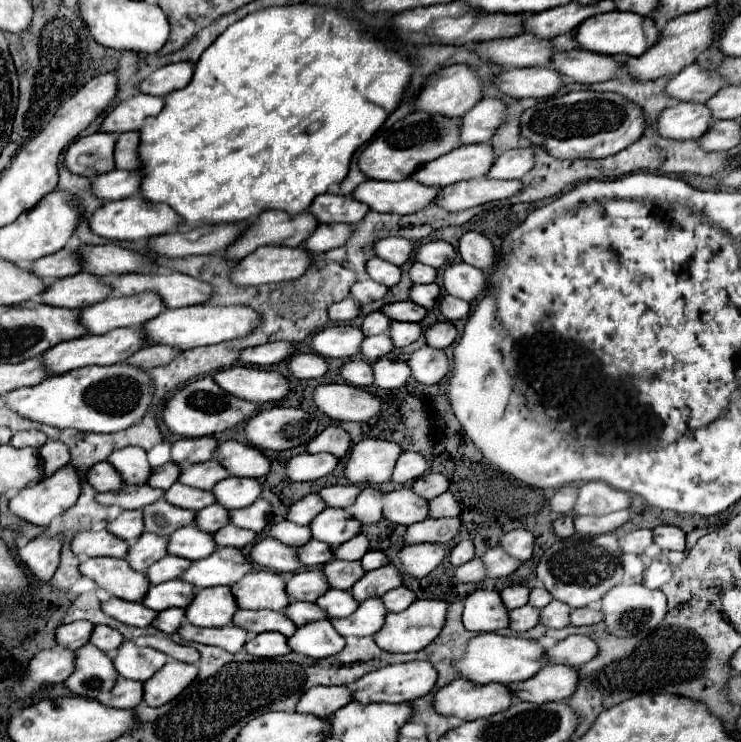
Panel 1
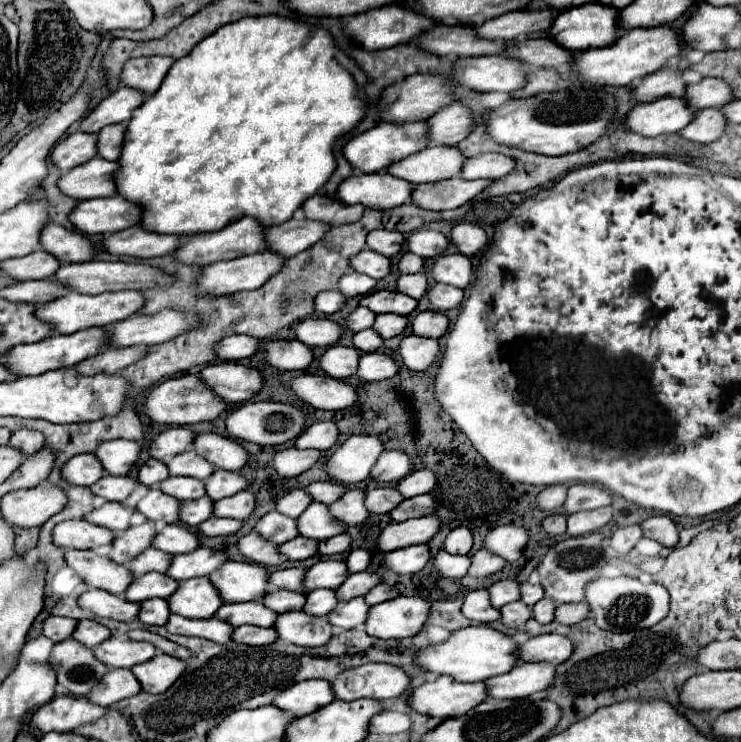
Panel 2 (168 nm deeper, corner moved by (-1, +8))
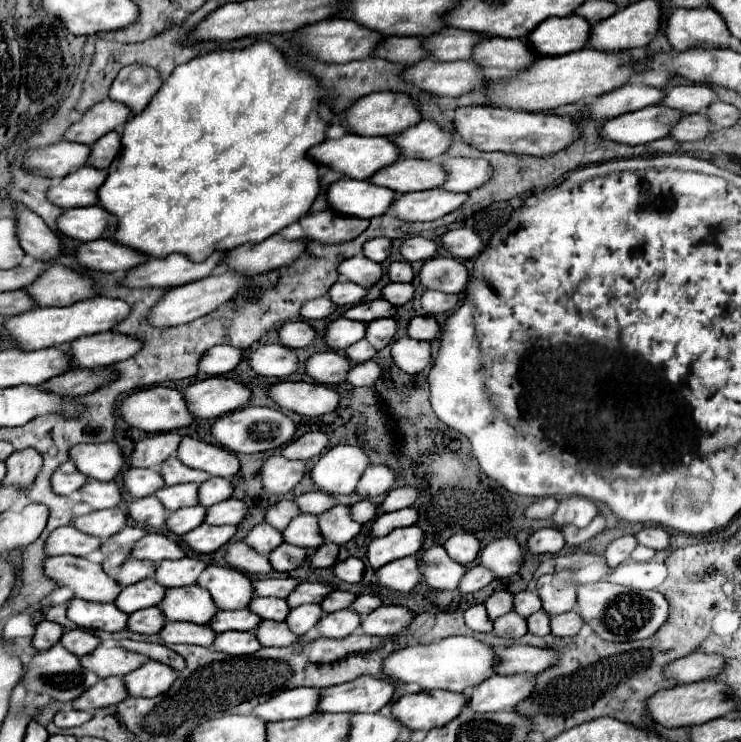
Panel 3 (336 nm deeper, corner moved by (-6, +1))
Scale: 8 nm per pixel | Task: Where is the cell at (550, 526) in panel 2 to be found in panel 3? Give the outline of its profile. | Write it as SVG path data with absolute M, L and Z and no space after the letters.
M546 527L536 531L530 539L528 539L528 549L534 555L542 555L542 553L556 553L564 547L564 535L558 527Z

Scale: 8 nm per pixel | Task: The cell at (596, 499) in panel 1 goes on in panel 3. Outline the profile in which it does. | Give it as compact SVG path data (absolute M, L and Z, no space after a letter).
M568 497L560 501L556 513L552 515L552 521L556 527L564 527L564 525L586 527L596 515L598 515L598 507L594 501L586 497Z

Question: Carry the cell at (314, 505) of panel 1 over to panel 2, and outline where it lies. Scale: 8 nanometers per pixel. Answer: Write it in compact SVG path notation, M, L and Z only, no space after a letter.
M297 488L297 490L291 490L287 492L283 498L277 500L277 506L275 510L289 516L289 518L299 518L301 512L311 504L311 496L307 496L305 490Z

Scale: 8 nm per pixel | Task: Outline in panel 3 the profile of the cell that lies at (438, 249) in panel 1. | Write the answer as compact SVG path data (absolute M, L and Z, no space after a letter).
M416 235L416 237L408 237L402 243L400 253L402 253L404 261L414 263L414 261L428 261L428 259L432 259L436 255L436 249L438 249L436 241Z

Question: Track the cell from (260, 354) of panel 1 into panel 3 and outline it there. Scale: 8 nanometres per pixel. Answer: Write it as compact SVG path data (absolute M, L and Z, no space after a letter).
M216 345L204 353L200 359L200 373L206 375L224 375L242 361L242 349L236 349L232 345Z

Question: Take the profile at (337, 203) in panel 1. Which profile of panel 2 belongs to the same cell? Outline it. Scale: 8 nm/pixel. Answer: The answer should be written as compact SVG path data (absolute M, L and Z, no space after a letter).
M313 196L303 204L303 212L309 220L317 220L329 226L335 224L351 224L357 222L363 216L363 206L361 204L343 204L337 198L329 196Z

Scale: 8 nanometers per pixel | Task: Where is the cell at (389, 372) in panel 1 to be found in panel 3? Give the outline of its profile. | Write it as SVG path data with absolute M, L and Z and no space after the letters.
M364 361L348 371L348 383L354 387L372 387L382 377L382 369L376 361Z

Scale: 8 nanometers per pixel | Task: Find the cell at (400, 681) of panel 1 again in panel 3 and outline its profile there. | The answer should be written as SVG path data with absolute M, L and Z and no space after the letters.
M370 675L356 677L344 685L320 691L320 709L330 713L376 713L394 697L394 685L388 679Z

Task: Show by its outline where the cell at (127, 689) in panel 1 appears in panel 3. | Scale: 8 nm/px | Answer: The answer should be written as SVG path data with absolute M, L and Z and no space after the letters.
M106 677L100 679L92 689L88 689L88 693L84 693L84 697L72 701L74 709L82 709L82 711L96 711L102 707L110 707L116 705L120 701L124 701L128 697L128 689L124 685L124 681L120 677Z

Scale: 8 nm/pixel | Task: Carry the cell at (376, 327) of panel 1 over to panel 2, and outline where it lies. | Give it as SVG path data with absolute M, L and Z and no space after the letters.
M355 308L349 316L347 316L347 328L351 330L351 332L361 332L361 330L365 330L365 328L371 328L373 326L373 322L375 322L375 314L371 312L371 310L367 310L367 308Z

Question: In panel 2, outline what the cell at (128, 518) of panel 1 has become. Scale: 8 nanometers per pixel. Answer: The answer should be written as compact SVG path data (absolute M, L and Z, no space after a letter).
M105 502L101 508L97 508L91 514L87 514L85 520L93 522L97 526L109 528L113 532L123 532L123 530L127 530L133 512L135 510L125 506L123 502Z

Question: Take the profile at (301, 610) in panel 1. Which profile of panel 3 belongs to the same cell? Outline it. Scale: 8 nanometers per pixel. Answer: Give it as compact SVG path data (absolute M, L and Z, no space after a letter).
M254 597L248 609L252 609L262 619L274 619L274 621L284 621L290 613L286 599L276 599L276 597Z

